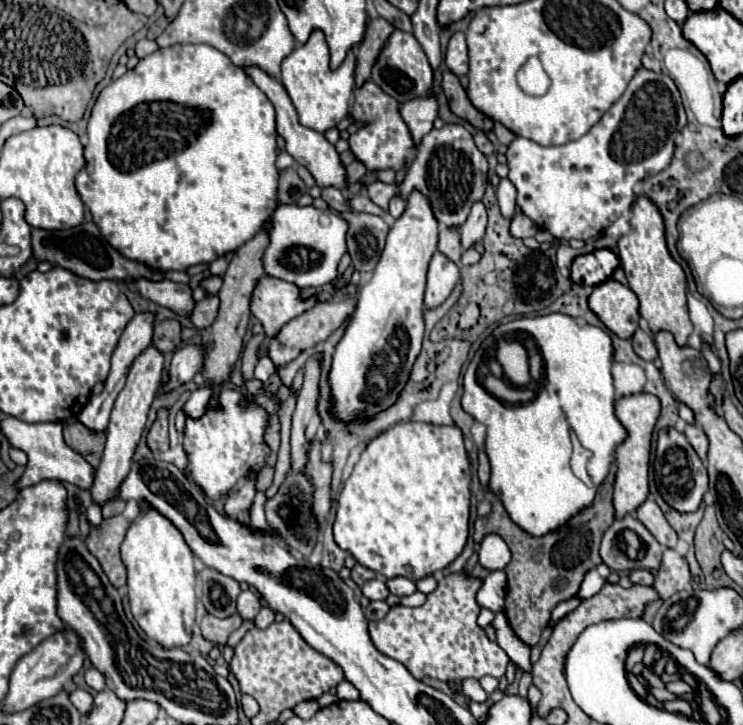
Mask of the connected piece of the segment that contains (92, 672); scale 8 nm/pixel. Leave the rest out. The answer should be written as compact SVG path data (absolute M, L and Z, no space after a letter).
M90 666L90 668L84 672L84 676L86 676L86 684L92 686L94 690L102 690L102 688L104 688L104 678L102 678L102 674L100 674L94 666Z

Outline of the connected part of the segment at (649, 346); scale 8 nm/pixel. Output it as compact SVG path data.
M638 328L632 336L632 346L636 350L636 354L644 360L656 360L658 358L658 350L654 346L654 340L648 332L644 332L642 328Z

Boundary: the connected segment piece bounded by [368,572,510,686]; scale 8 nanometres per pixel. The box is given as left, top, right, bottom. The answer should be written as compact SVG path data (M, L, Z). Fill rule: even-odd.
M462 572L450 574L444 576L438 582L438 588L426 596L428 600L424 606L392 606L386 618L368 624L374 646L382 654L402 662L416 680L430 676L462 686L466 678L480 680L486 674L494 678L504 676L510 658L506 658L506 652L496 642L490 642L484 630L476 624L476 616L480 612L476 592L480 584L480 580L464 576Z

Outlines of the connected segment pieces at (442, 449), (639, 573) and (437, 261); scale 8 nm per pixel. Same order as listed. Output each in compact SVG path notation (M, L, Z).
M414 420L400 422L400 424L392 426L390 430L382 432L380 436L376 436L366 446L366 450L362 452L350 478L346 480L344 490L338 498L338 512L336 512L336 522L334 522L334 540L342 550L350 552L356 558L356 562L360 562L362 566L366 566L366 568L370 568L386 578L404 576L404 578L410 578L416 582L420 578L432 576L434 572L444 570L450 562L454 562L460 556L462 548L466 546L468 520L470 520L470 478L472 478L470 462L468 462L468 454L464 450L464 442L462 442L462 432L458 430L458 426L434 426L434 424L426 424L426 422L414 422Z
M632 570L628 574L628 578L632 584L642 584L642 586L652 586L652 582L654 582L652 572L648 572L648 570Z
M436 252L432 256L430 268L428 268L424 310L438 308L450 296L456 282L458 282L458 268L444 254Z

